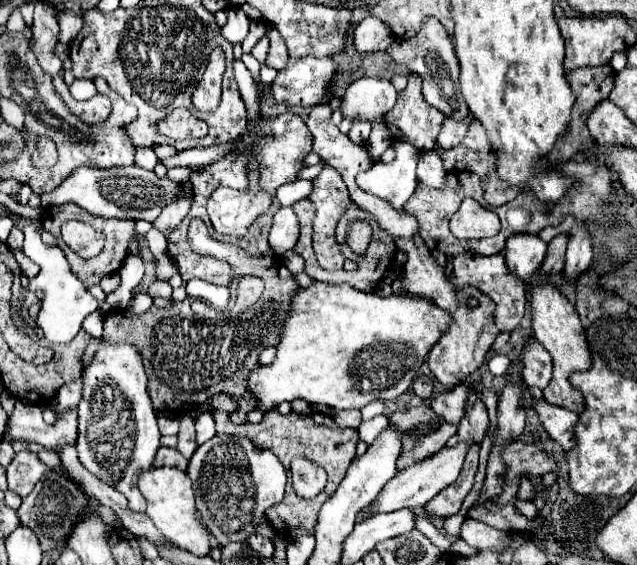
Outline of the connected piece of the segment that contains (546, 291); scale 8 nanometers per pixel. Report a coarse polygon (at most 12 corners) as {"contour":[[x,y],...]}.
{"contour":[[552,284],[532,288],[532,330],[550,352],[548,404],[580,414],[570,374],[592,358],[576,308]]}

